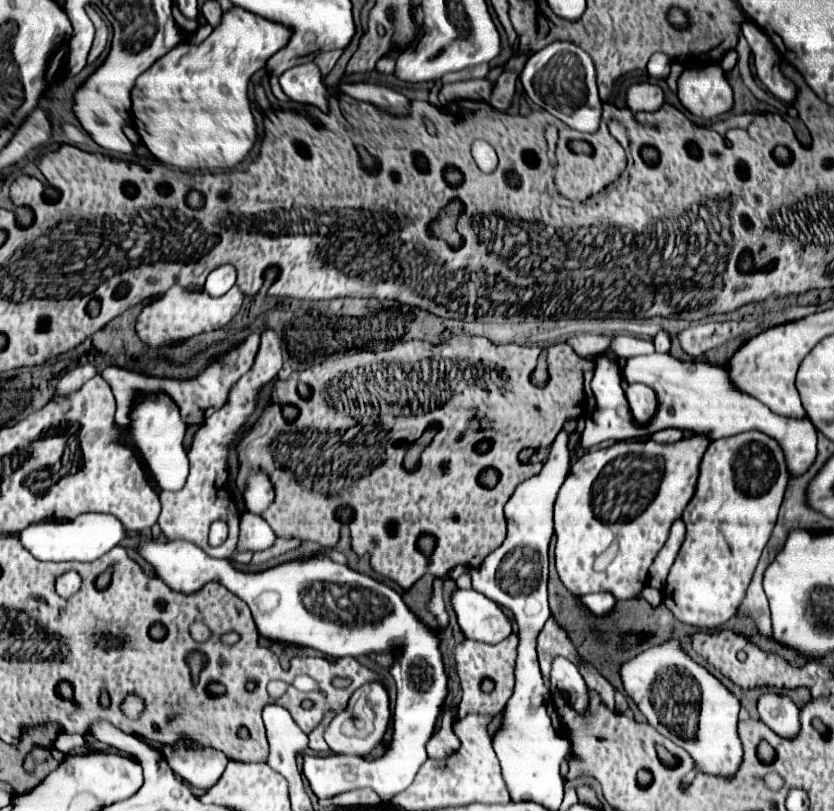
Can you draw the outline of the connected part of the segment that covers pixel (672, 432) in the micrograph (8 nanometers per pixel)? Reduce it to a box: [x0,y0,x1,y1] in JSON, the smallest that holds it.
[653,429,683,443]

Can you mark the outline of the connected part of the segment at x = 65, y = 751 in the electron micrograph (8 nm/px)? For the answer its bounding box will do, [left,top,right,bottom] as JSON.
[53,733,83,755]

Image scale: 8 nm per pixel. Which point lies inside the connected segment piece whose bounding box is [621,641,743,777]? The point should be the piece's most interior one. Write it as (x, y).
(675, 694)

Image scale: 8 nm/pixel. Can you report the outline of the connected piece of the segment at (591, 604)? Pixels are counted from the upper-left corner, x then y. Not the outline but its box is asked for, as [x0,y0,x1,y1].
[583,593,615,615]

